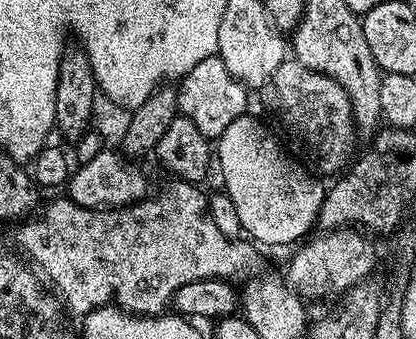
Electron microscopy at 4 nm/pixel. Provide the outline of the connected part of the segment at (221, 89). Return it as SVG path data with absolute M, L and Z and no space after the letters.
M216 55L203 59L203 63L195 63L191 71L180 78L176 86L177 108L180 116L191 119L199 131L210 139L216 139L235 123L235 119L246 116L245 104L249 101L250 90L227 69L227 63Z

